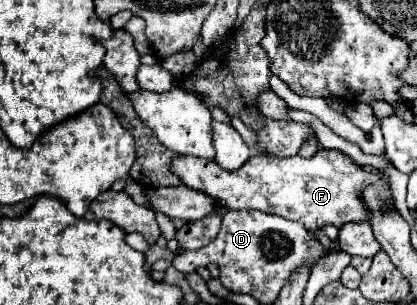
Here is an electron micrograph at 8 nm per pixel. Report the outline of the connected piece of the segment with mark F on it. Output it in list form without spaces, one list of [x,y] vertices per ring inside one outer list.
[[[326,148],[318,150],[318,154],[308,160],[302,156],[250,156],[248,162],[234,172],[222,170],[214,160],[176,156],[172,158],[172,172],[184,186],[204,192],[224,210],[260,210],[266,214],[276,214],[286,220],[302,222],[308,232],[316,232],[326,224],[342,228],[348,222],[368,220],[370,212],[360,200],[360,192],[378,180],[378,174],[360,170],[360,166],[346,154]]]

